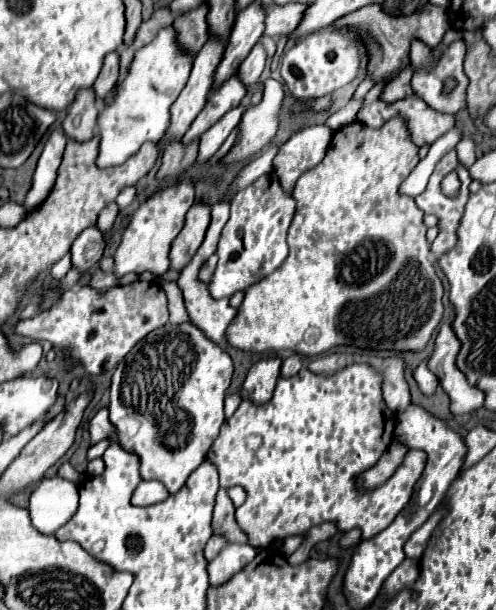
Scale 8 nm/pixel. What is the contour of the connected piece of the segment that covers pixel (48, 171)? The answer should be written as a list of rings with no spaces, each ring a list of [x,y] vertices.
[[[52,133],[48,143],[44,145],[44,151],[40,155],[40,161],[38,161],[38,167],[36,167],[36,173],[34,173],[32,191],[28,193],[26,203],[24,203],[26,209],[32,209],[32,207],[40,205],[44,201],[44,197],[48,197],[48,193],[52,191],[66,141],[68,139],[62,133]]]

